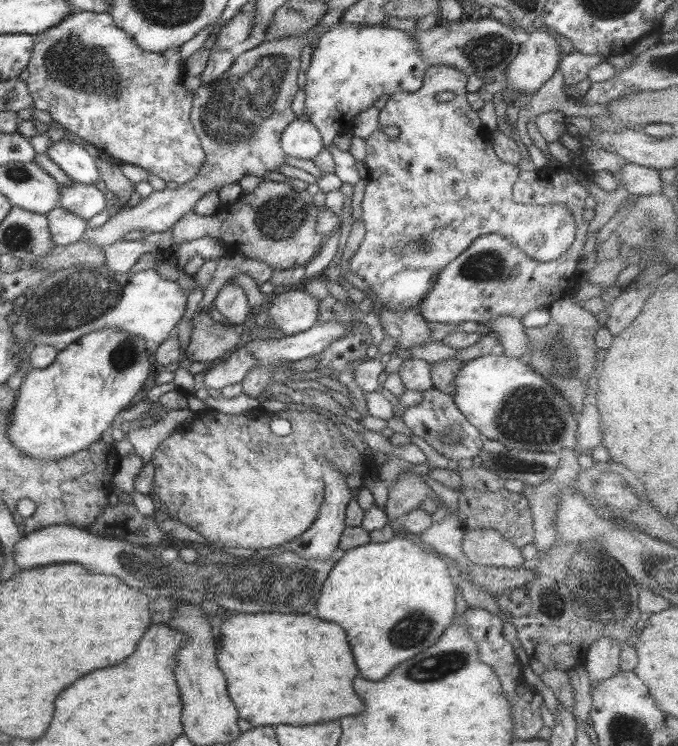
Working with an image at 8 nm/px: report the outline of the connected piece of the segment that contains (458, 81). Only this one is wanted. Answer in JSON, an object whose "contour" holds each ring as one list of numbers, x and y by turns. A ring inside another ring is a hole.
{"contour":[[437,64,437,66,428,66,421,80,421,87,416,92,399,92,391,95,387,99,385,106,378,112,378,130,375,130,375,132,364,140,366,155,362,161,368,170,368,175,366,176,367,182,364,187,363,200,361,201,360,220,365,228,365,234,359,247,353,252,353,256,349,258,348,271,363,280,363,282,367,282,369,290,375,294,375,297,377,296,379,298,377,300,382,304,381,306,390,308,392,311,404,311,411,308,416,310,418,302,425,296,426,292,435,282,438,270,442,269,445,263,452,261,455,256,462,250,465,250,475,238,482,234,500,234,519,249,521,256,539,262,549,262,567,250,575,232,575,223,569,211,563,205,555,204,555,206,543,208,543,216,541,218,529,218,533,214,525,214,527,212,525,210,527,206,521,206,521,204,513,202,511,198,512,186,520,172,519,168,517,164,501,162,493,152,492,138,490,137,491,132,481,124,477,112,472,110,472,107,466,101,465,84,467,82,467,75,459,72,459,70,455,70,455,67],[445,91,452,92,453,99,449,102,437,102,434,98,435,95],[388,126,395,126,395,128,399,129,399,134,395,138,388,138,381,132,381,128]]}

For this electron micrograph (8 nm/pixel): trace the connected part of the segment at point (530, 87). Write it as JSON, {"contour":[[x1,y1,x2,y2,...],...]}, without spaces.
{"contour":[[532,27,529,37,519,45,518,53,505,70,506,90,518,92,520,96,536,93,558,70,559,52,548,27]]}

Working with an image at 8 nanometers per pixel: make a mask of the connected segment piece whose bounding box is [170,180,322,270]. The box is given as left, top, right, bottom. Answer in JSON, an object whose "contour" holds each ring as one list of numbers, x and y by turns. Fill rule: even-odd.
{"contour":[[261,180,250,192,241,191,233,204,220,205,210,217,198,217,190,212,179,218,179,221,170,228,172,245,179,245,189,239,208,235,209,238,217,239,217,242,224,246,229,255,242,254,245,258,264,262,273,270,285,270,292,266,306,265,311,258,317,255,322,237,315,230,317,216,319,216,319,211,313,203,313,196,310,196,307,190,297,190,297,186,290,186,285,181]]}

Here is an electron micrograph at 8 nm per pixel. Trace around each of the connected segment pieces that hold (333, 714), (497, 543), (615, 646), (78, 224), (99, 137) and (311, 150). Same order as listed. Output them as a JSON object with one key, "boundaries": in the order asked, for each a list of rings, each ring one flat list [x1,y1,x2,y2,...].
{"boundaries":[[[294,612,225,614,216,643,216,665,225,674,229,698,237,708,238,717,247,720,252,727,310,725,351,716,363,710,351,688,351,678,357,676,357,668,351,652,347,654,347,640,337,624,321,622,305,613]],[[464,529,461,553,472,564,515,569,525,565,521,550,496,530]],[[601,637,592,642,583,657,585,670,589,675,589,684,609,678,618,669,620,644,612,638]],[[58,206,44,216,47,219,51,242,55,246,74,243,86,229,85,222,81,218]],[[81,12,67,15,55,26,34,35,34,45,24,81,33,108,48,112,67,132,76,135,122,163,139,166,176,185,193,180,204,162,203,150,193,132,189,114,192,96,183,86,185,64,181,64,179,46,163,52,141,50,124,30,113,24,108,12]],[[304,117,294,119,282,131,281,151,291,158,312,160,323,149,319,132]]]}

